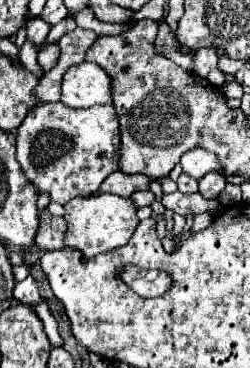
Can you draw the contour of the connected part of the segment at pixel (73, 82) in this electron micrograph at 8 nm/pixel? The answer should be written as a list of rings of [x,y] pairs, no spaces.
[[[98,64],[72,66],[62,80],[62,102],[70,108],[112,104],[112,80]]]

